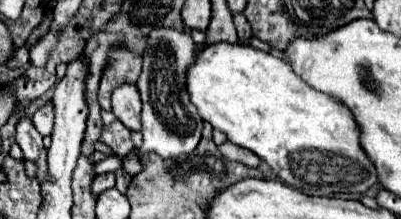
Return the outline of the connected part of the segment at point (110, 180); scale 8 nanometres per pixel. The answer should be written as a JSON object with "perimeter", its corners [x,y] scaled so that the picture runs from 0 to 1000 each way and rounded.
{"perimeter":[[[262,790],[262,799],[242,799],[232,845],[227,845],[227,890],[242,909],[242,890],[252,890],[257,872],[287,854],[287,799],[282,790]]]}

